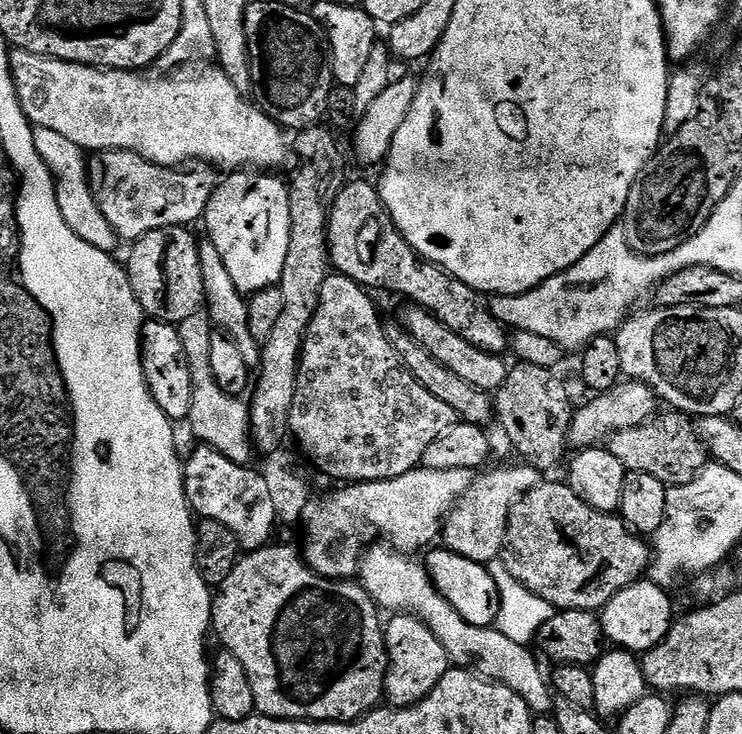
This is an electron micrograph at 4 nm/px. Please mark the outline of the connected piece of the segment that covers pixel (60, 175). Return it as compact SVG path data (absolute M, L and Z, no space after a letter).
M34 126L33 134L40 157L47 162L52 172L56 201L67 225L96 250L109 254L115 253L117 246L120 246L120 239L106 221L105 215L98 210L97 202L93 198L91 184L88 181L88 158L84 149L72 142L70 138L65 138L62 134L45 127Z

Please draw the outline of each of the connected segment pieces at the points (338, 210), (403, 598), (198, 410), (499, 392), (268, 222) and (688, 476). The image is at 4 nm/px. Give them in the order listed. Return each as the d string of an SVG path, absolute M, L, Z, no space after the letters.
M356 180L353 184L352 181L345 183L329 210L327 241L331 267L339 275L350 278L369 290L381 288L384 292L397 292L398 295L405 296L415 307L425 308L434 318L438 318L438 322L442 322L442 326L454 330L454 334L461 335L471 346L476 346L488 355L503 357L509 351L509 329L501 320L494 318L485 297L466 286L466 282L454 278L445 268L421 260L417 252L408 245L406 238L402 238L395 222L384 209L379 187L375 183L367 184L364 180Z
M384 548L367 553L362 564L362 583L385 613L417 616L442 642L449 661L455 667L474 672L485 680L492 680L514 690L527 702L533 713L548 714L553 711L554 692L550 687L549 677L532 657L531 647L512 642L496 626L483 628L468 624L436 589L423 563L411 564L408 561L411 559Z
M198 311L192 317L180 322L178 327L194 386L194 402L190 402L187 427L192 427L193 434L200 439L197 441L203 447L218 450L218 454L230 458L230 462L235 464L251 465L254 445L252 423L248 413L249 405L241 397L228 396L226 390L222 390L222 386L218 386L218 382L214 379L214 369L210 366L210 342L214 331L212 321L203 311Z
M529 366L518 368L494 392L494 410L498 415L498 424L500 420L509 442L520 455L519 459L531 464L533 468L539 468L541 473L548 474L551 468L565 463L564 448L572 428L574 403L568 397L567 386L556 377L558 375L555 371Z
M236 170L219 181L204 211L203 227L208 227L207 239L218 246L226 271L234 286L251 298L256 293L274 288L283 278L283 267L290 249L292 197L289 185L276 174L261 174L256 170Z
M678 411L668 415L672 416L661 415L628 431L613 433L608 449L629 472L648 474L669 486L689 484L708 467L710 453L700 440L697 425L689 417Z

